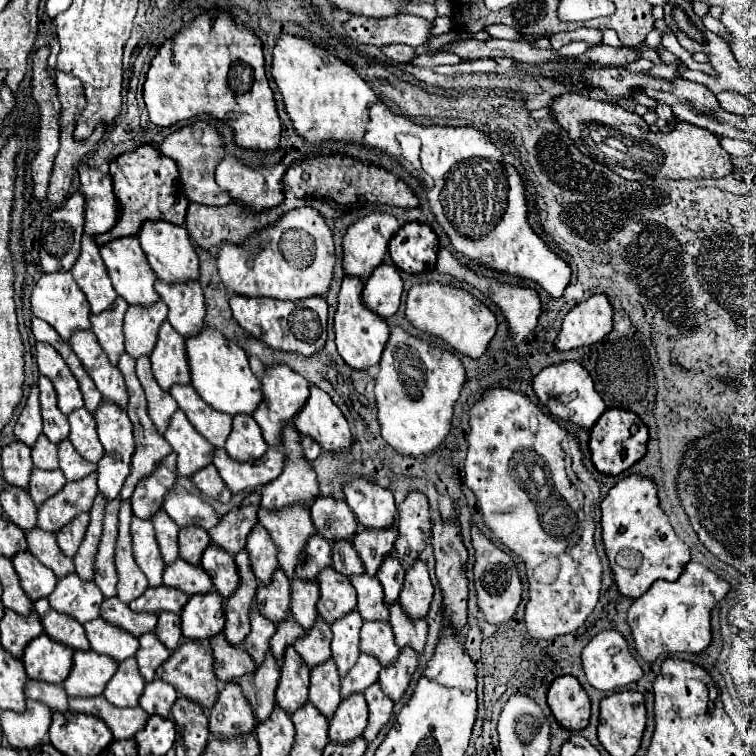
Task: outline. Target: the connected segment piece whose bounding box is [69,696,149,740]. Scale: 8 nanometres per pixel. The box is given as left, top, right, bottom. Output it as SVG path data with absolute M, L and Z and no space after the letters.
M105 696L95 698L69 698L69 710L73 714L91 714L101 718L117 740L133 738L147 722L147 712L139 706L117 708L105 700Z

